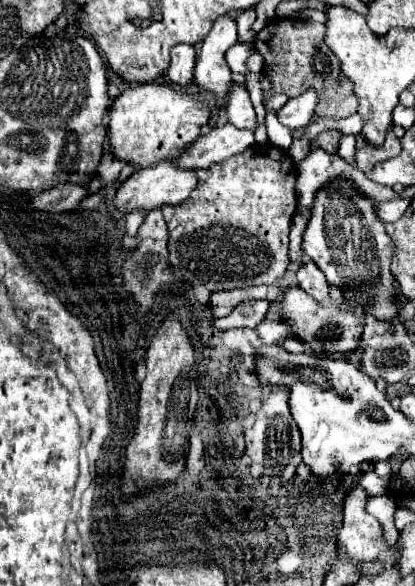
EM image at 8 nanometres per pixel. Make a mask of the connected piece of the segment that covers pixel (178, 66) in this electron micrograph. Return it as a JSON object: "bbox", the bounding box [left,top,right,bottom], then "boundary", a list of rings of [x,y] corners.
{"bbox":[167,44,195,86],"boundary":[[[177,44],[171,52],[167,80],[171,80],[177,86],[185,86],[193,80],[193,68],[195,68],[195,48],[189,44]]]}

